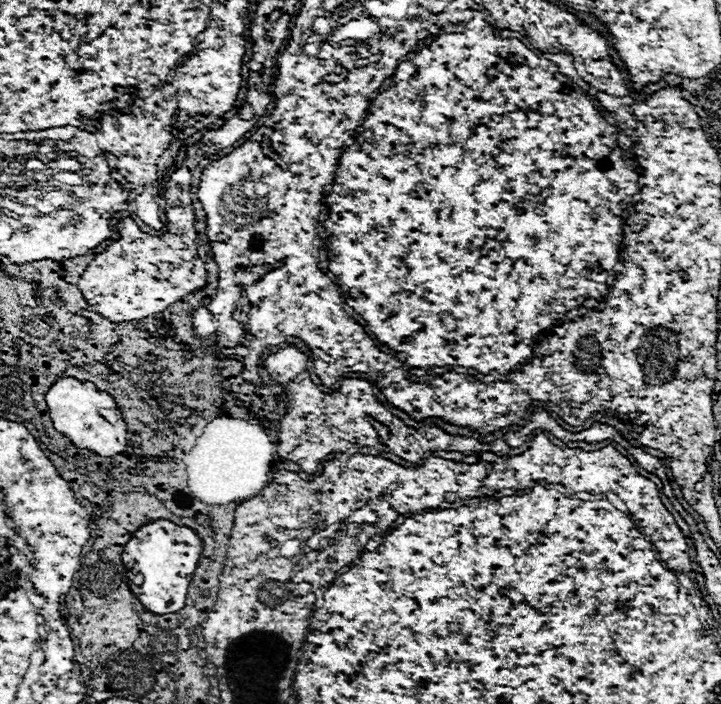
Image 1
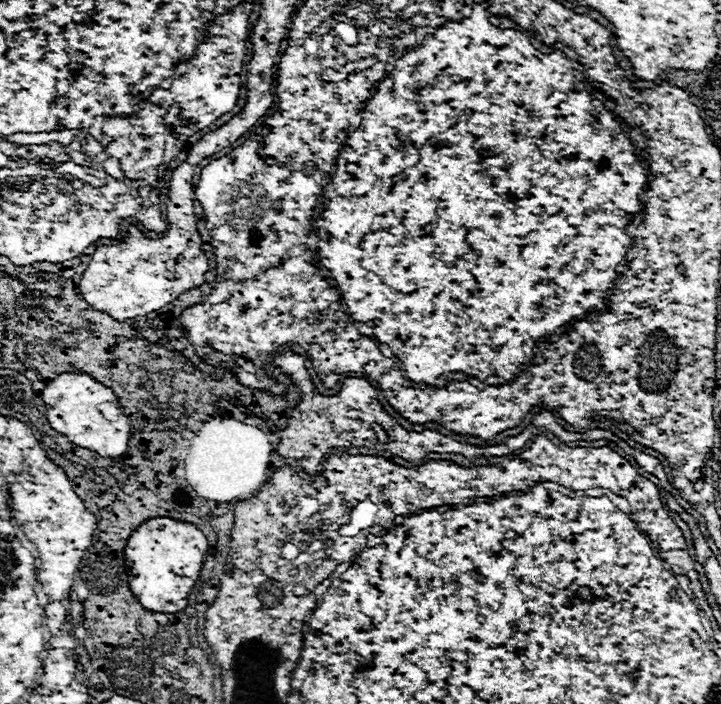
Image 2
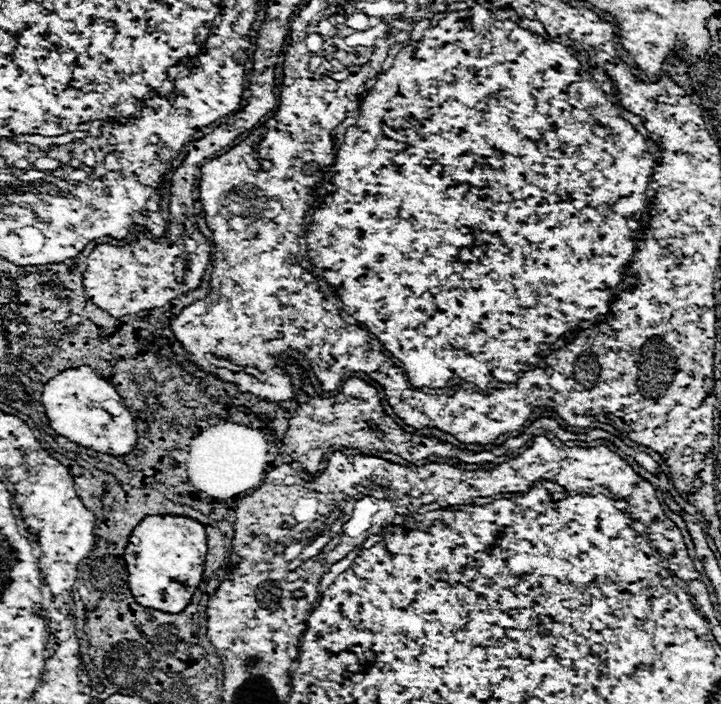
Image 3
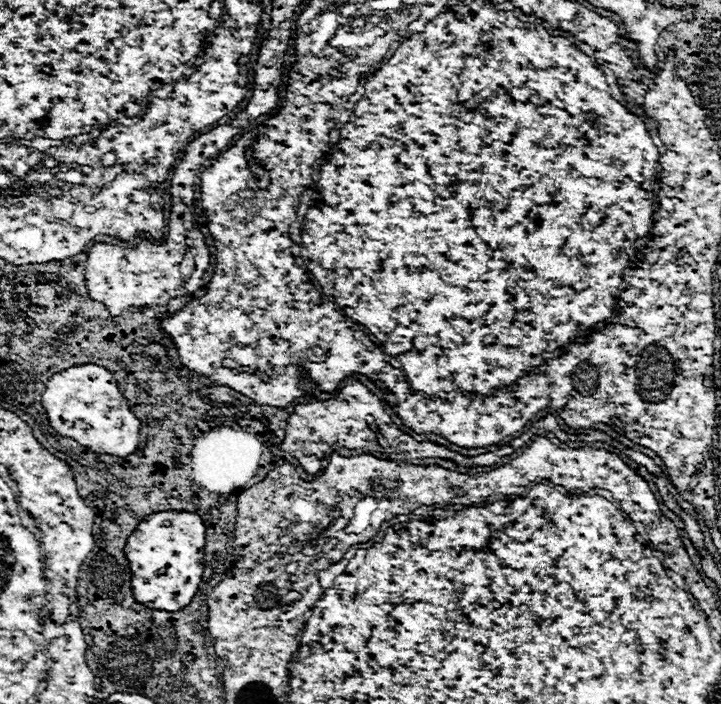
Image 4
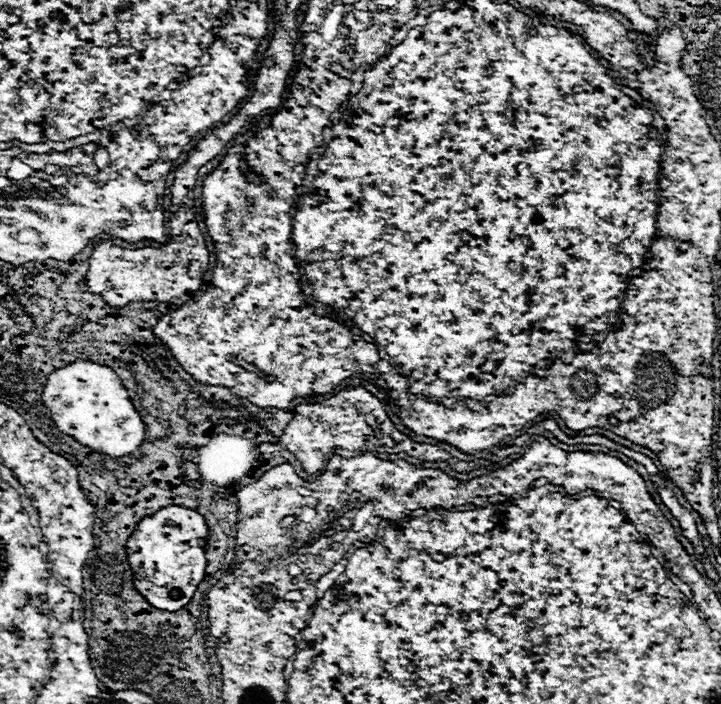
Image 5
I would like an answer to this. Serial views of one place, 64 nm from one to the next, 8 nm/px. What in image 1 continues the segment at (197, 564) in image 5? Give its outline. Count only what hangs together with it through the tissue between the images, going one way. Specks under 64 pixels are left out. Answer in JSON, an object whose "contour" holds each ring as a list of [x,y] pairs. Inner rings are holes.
{"contour":[[[156,520],[144,524],[134,532],[134,536],[124,546],[122,552],[132,594],[138,596],[142,606],[154,614],[178,612],[180,608],[186,606],[186,592],[194,578],[202,550],[204,550],[202,538],[188,526],[178,526],[170,520]],[[136,576],[142,580],[140,584],[132,582]]]}

